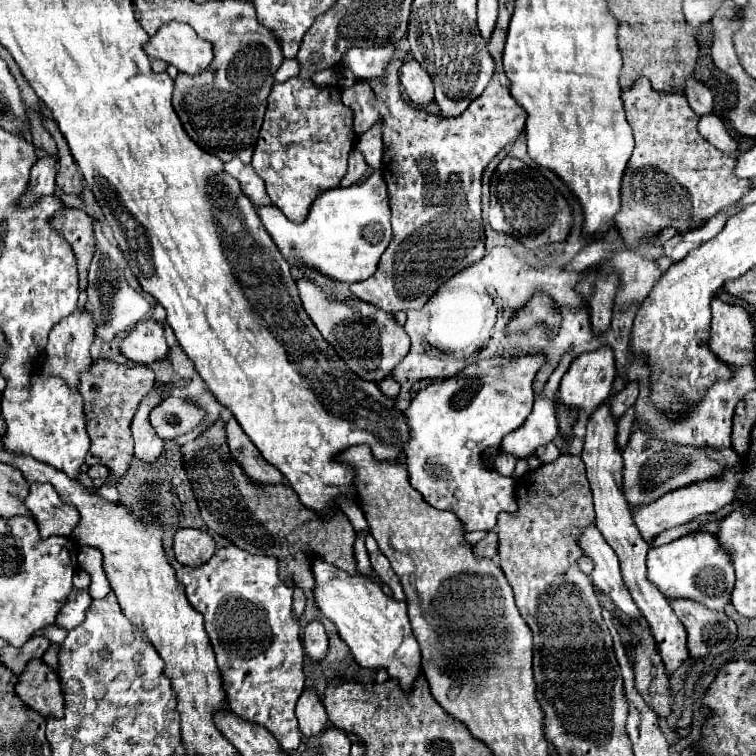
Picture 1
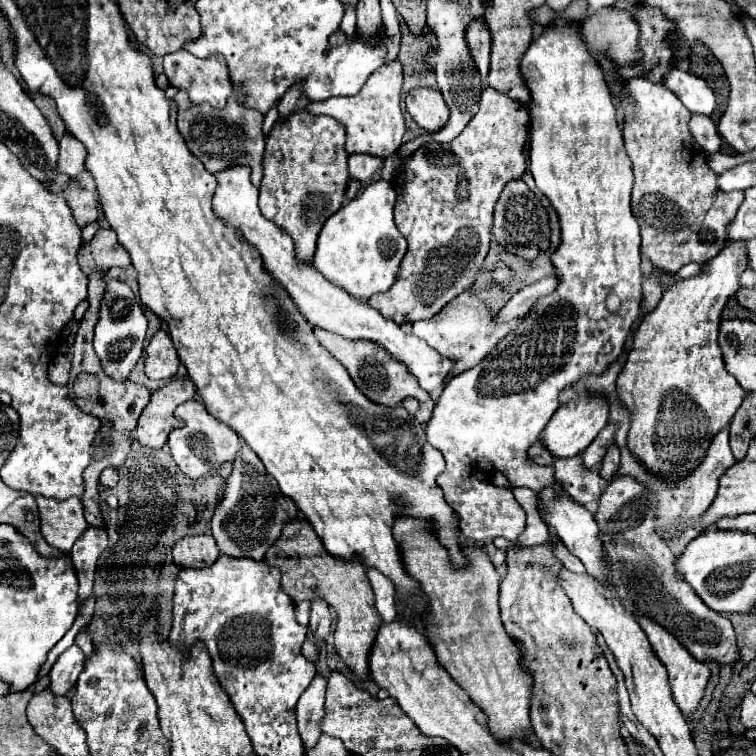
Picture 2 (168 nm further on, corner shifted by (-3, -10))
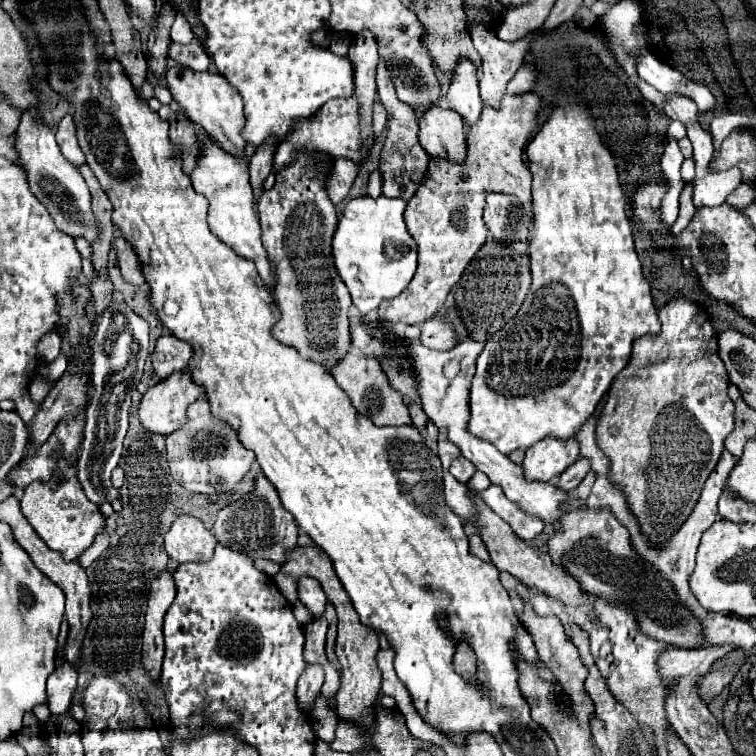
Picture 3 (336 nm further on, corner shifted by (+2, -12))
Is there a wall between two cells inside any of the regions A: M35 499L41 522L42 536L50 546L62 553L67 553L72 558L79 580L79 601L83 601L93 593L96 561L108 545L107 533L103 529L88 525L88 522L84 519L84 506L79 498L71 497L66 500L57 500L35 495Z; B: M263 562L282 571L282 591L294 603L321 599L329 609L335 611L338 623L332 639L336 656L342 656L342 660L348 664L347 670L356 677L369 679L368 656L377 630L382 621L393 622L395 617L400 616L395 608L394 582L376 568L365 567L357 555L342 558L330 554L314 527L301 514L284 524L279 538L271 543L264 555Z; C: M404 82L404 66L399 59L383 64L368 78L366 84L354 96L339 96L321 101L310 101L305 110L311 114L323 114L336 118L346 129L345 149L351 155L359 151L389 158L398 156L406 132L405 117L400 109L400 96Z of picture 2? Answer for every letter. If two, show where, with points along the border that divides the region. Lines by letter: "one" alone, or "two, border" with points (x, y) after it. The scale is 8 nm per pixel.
A: two, border (88, 525), (73, 543), (68, 553)
B: two, border (367, 567), (366, 576), (373, 593), (374, 607), (383, 620)
C: one

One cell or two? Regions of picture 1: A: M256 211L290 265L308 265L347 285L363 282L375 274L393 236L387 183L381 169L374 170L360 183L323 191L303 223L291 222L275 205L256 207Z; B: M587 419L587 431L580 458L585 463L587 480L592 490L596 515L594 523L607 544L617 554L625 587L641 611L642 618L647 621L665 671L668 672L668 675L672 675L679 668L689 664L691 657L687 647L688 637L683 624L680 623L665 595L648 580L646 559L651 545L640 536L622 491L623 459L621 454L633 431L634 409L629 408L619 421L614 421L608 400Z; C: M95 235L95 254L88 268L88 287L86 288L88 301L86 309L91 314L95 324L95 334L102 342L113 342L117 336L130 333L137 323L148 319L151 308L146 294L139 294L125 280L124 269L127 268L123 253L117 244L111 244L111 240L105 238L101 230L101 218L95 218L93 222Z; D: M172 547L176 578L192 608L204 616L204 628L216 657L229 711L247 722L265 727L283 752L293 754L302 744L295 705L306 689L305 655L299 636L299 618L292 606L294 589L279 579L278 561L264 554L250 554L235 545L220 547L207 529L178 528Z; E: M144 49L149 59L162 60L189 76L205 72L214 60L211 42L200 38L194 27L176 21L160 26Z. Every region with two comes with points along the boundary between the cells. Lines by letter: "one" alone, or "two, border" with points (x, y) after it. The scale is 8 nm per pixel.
A: one
B: two, border (616, 421), (614, 440), (621, 451)
C: one
D: two, border (219, 546), (206, 561), (197, 566), (175, 564)
E: one

